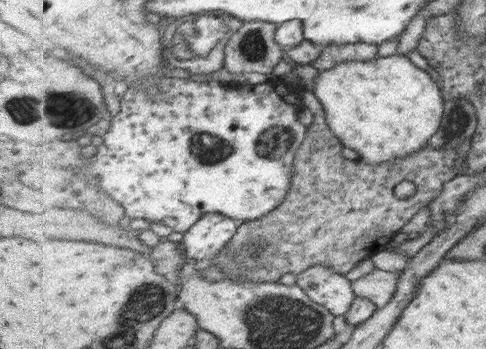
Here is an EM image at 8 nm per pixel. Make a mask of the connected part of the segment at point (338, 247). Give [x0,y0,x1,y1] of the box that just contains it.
[214,88,468,282]

